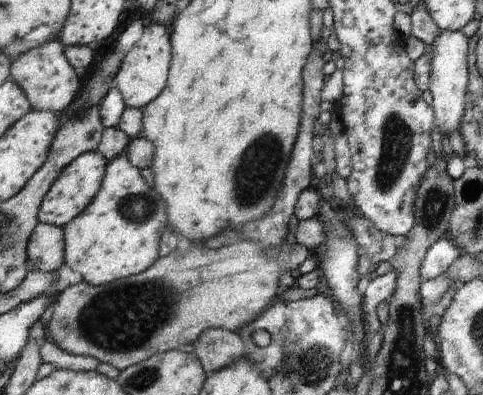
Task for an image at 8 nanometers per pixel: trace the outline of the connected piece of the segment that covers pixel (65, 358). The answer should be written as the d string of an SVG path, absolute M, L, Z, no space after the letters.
M48 339L40 350L43 362L49 362L57 369L81 371L97 371L100 362L96 358L75 355L59 348L51 339Z

